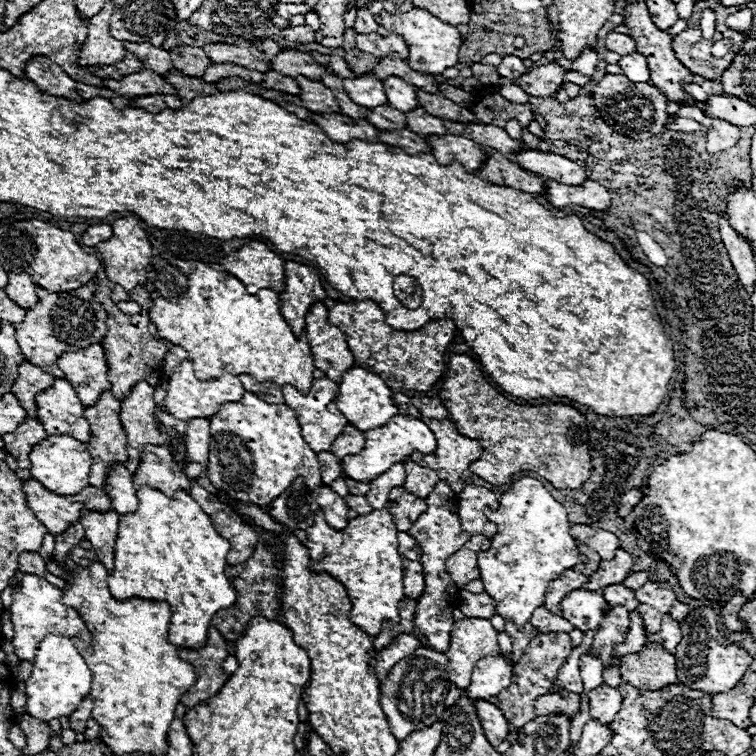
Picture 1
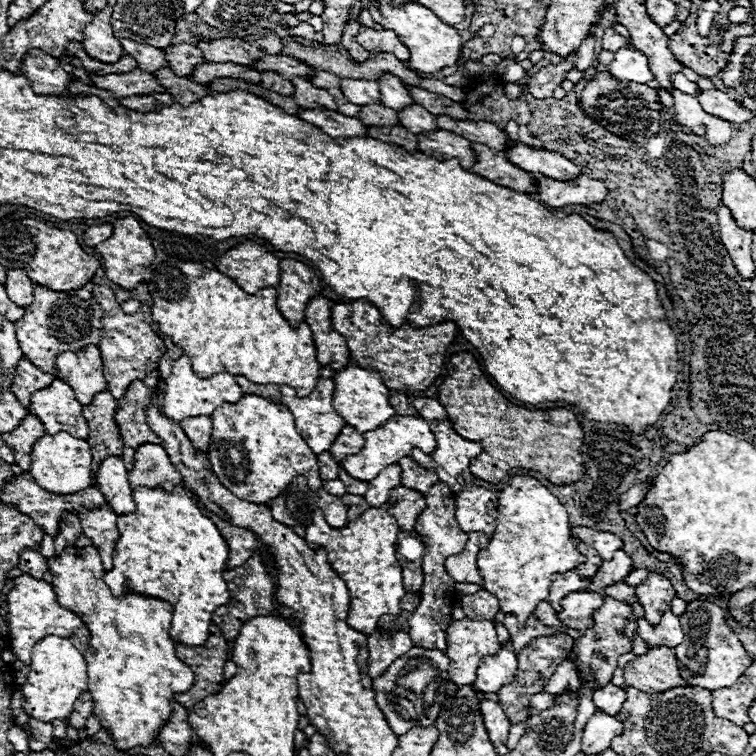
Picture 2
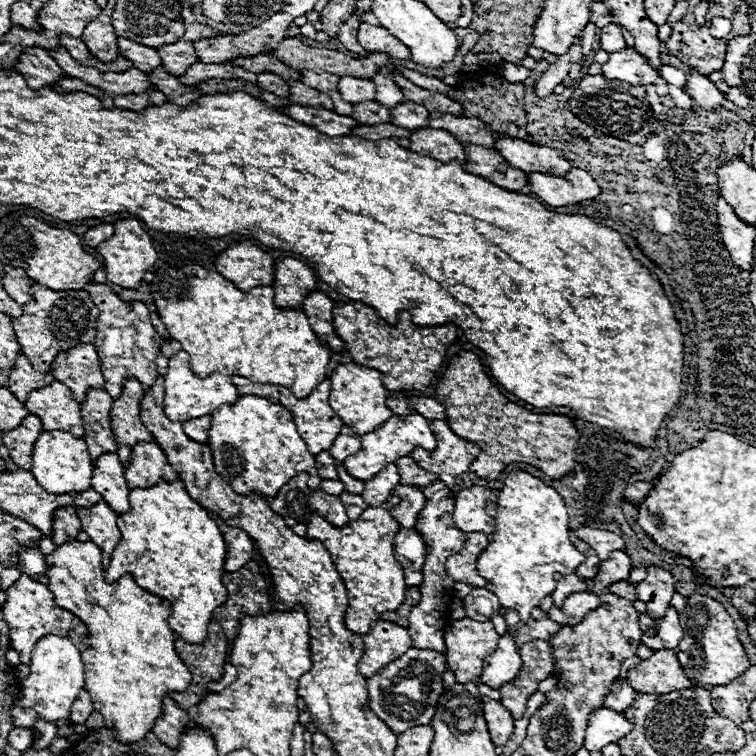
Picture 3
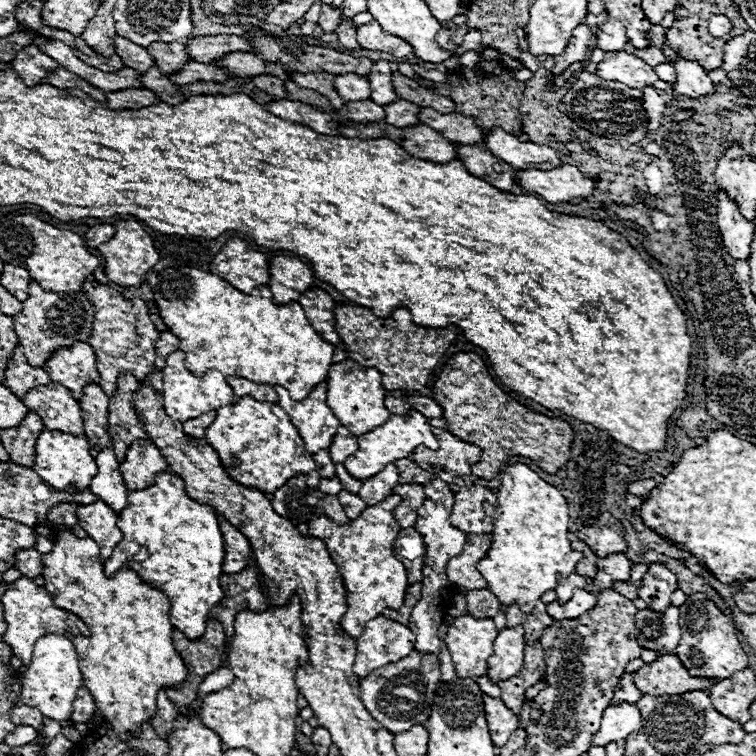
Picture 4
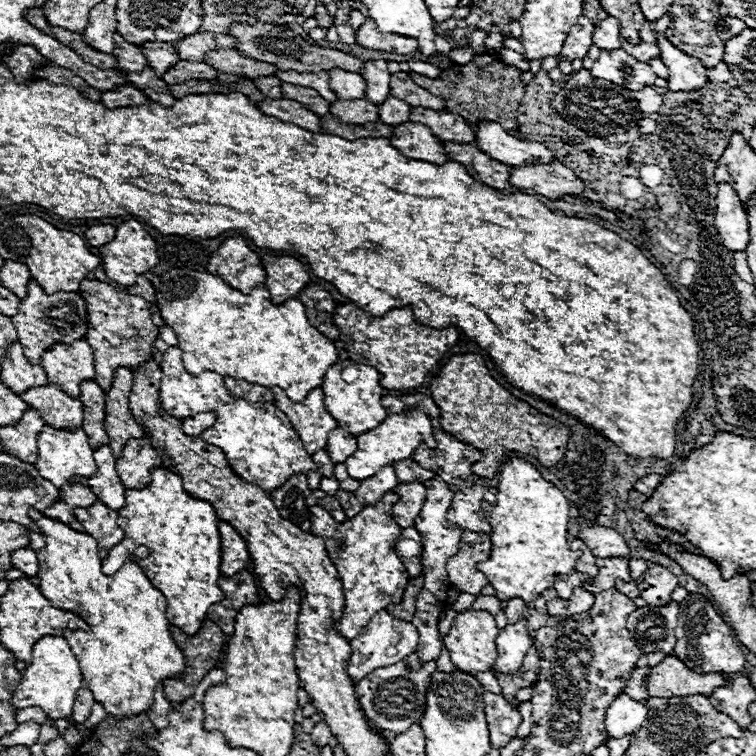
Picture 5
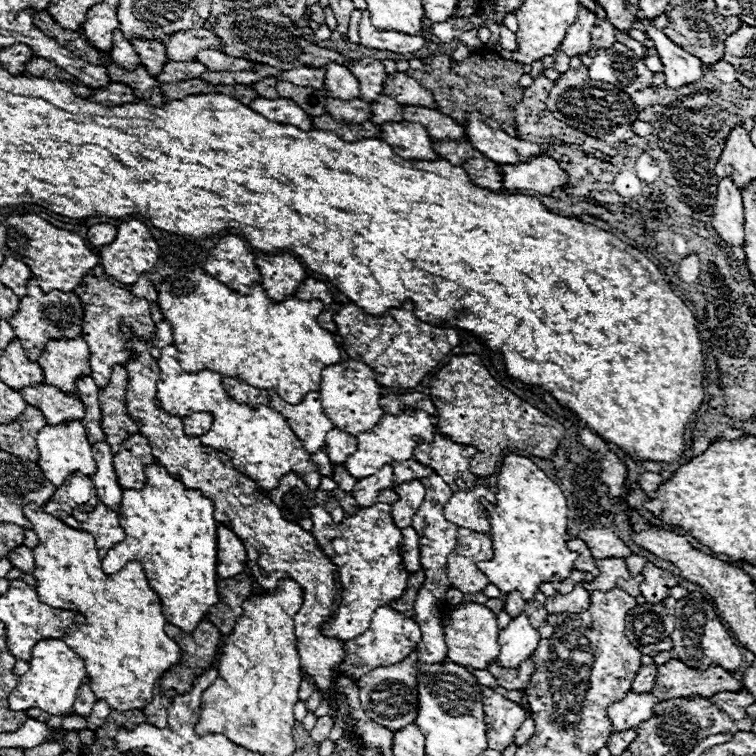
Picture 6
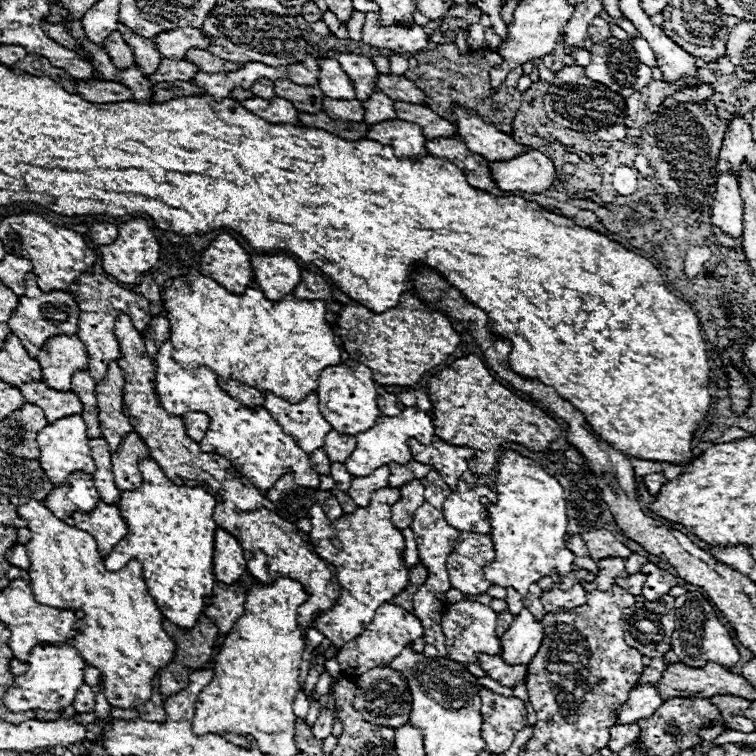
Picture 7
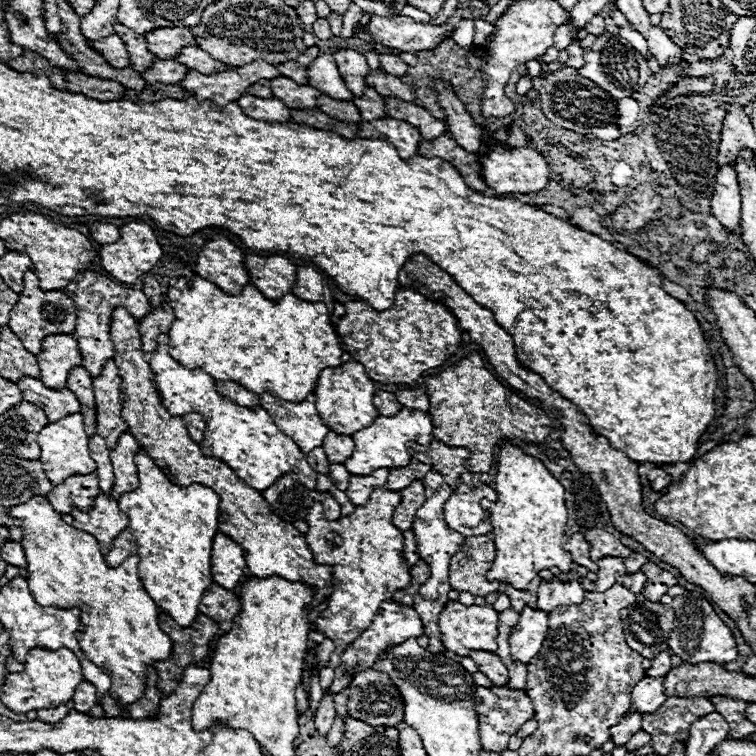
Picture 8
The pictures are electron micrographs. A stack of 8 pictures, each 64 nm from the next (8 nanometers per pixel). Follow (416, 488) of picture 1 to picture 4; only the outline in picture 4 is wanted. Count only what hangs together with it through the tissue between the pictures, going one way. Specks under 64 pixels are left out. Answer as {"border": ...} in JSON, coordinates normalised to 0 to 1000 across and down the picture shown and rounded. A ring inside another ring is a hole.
{"border":[[[542,606],[540,608],[524,608],[524,619],[529,627],[529,640],[563,640],[574,632],[569,624],[561,624]]]}

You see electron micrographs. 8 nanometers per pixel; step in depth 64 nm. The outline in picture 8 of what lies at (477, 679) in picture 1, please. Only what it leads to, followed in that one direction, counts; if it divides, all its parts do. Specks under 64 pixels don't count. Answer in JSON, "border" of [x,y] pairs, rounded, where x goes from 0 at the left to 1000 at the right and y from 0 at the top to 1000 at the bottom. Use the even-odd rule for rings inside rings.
{"border":[[[696,802],[688,810],[688,820],[677,831],[672,844],[677,873],[698,878],[714,862],[722,839],[725,839],[725,810],[704,807]]]}

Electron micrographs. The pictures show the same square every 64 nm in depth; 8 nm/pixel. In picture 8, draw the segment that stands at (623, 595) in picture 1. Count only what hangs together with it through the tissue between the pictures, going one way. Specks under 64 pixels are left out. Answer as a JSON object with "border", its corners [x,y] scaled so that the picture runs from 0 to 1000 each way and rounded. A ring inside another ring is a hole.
{"border":[[[849,757],[828,759],[828,762],[820,762],[820,772],[825,772],[828,778],[833,778],[833,783],[847,786],[849,778],[852,778],[852,772],[854,772],[854,762]]]}

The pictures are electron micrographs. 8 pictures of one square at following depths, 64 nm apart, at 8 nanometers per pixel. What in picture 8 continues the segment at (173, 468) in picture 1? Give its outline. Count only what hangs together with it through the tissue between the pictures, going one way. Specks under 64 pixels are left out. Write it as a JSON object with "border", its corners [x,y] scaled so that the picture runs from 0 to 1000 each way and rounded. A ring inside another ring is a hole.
{"border":[[[164,571],[153,587],[151,595],[146,595],[146,608],[151,619],[151,651],[172,651],[183,643],[183,622],[177,614],[180,598],[185,598],[188,590],[183,582],[172,574]]]}

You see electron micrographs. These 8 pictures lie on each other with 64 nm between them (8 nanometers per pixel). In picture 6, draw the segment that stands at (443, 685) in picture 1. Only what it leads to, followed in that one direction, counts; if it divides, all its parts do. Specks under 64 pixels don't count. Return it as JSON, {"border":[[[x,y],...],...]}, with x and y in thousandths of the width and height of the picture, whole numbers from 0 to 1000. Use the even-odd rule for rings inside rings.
{"border":[[[537,868],[529,878],[519,878],[519,884],[495,884],[487,894],[471,899],[476,931],[489,952],[505,958],[508,963],[519,963],[526,968],[529,963],[545,958],[550,952],[553,931],[550,931],[550,910],[553,910],[553,873],[550,868]]]}

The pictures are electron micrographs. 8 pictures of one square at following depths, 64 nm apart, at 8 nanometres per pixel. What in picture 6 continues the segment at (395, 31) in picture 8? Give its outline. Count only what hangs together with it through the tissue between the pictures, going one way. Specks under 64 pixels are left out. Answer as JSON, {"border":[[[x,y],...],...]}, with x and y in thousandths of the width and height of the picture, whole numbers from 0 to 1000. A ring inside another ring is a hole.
{"border":[[[484,13],[479,21],[479,29],[476,29],[476,58],[484,63],[495,63],[495,66],[516,66],[516,69],[537,71],[537,69],[556,66],[561,61],[561,50],[521,42],[521,40],[505,40],[503,42],[492,34],[489,19]]]}

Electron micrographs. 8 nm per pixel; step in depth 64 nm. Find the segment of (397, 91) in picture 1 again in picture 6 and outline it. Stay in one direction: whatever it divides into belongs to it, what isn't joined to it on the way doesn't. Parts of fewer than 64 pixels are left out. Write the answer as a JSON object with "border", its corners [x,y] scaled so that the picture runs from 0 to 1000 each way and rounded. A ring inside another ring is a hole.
{"border":[[[495,77],[471,79],[466,85],[463,95],[468,95],[468,101],[476,106],[476,130],[479,132],[495,135],[508,122],[513,98],[503,79],[495,79]]]}

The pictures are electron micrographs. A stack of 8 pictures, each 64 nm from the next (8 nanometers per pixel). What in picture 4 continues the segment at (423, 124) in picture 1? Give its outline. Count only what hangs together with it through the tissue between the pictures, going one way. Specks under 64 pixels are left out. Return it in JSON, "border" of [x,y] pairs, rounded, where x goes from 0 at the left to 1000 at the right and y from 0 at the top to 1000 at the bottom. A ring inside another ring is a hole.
{"border":[[[521,132],[519,138],[508,140],[508,148],[511,148],[508,159],[513,159],[513,164],[524,164],[526,169],[540,169],[540,164],[558,164],[553,159],[556,140],[537,132]]]}

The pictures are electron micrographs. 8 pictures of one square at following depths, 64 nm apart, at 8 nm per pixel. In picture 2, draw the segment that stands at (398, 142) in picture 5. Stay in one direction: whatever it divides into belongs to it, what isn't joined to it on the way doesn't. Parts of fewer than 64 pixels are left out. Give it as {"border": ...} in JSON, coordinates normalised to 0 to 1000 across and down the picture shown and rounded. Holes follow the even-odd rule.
{"border":[[[590,172],[553,177],[553,198],[577,212],[606,209],[614,225],[622,225],[624,217],[630,217],[630,204],[624,198],[624,188],[611,180],[603,180],[598,175],[590,175]]]}

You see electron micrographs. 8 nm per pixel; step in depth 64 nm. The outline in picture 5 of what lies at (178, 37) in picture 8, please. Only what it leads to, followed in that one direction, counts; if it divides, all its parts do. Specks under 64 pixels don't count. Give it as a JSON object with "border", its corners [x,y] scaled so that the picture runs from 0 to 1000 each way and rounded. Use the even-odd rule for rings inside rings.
{"border":[[[259,42],[233,56],[241,79],[270,79],[270,69],[280,63],[312,63],[312,50],[302,45],[283,42]]]}

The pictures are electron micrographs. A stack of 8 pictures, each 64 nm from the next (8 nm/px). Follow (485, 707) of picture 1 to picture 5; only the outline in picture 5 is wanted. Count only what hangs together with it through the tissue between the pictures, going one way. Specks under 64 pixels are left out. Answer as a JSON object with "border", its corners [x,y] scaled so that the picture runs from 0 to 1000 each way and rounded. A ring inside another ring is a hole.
{"border":[[[640,915],[640,931],[648,966],[648,984],[651,989],[664,989],[677,979],[677,974],[683,974],[690,947],[683,937],[672,931],[667,921],[656,921],[651,915]]]}

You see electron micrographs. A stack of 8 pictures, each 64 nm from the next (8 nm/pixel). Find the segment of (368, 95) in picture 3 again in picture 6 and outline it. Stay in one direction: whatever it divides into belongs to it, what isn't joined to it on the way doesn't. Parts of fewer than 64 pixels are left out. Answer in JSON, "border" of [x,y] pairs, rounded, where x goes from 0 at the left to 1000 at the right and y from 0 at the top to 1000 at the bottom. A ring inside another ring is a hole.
{"border":[[[450,85],[431,87],[431,116],[437,127],[450,127],[450,132],[466,132],[466,127],[476,127],[474,103]]]}

